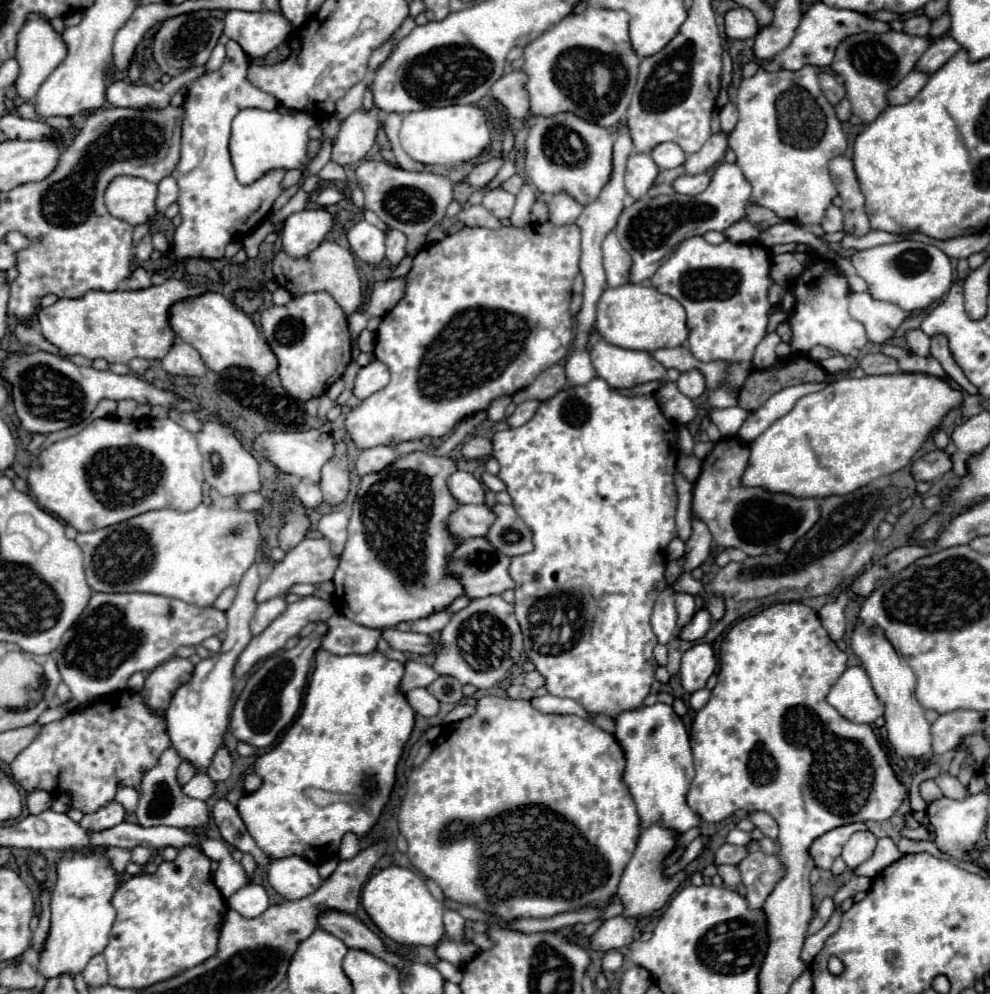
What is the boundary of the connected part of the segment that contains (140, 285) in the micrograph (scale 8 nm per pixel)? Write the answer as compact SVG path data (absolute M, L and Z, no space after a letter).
M137 268L131 276L129 276L129 288L131 290L143 290L151 286L151 276L145 268Z

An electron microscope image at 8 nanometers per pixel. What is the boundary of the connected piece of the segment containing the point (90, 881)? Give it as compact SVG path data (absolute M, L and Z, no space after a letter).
M67 850L57 866L57 874L57 884L51 890L51 928L37 962L37 972L43 978L81 974L87 962L105 950L115 922L111 896L117 890L119 880L115 878L115 872L105 856L81 856L79 852Z

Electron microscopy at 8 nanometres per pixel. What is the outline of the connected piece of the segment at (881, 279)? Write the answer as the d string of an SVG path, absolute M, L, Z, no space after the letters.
M903 240L861 250L855 252L849 260L853 262L857 274L869 284L869 292L873 298L897 304L899 308L909 312L923 310L941 300L953 284L951 260L937 246L917 240Z

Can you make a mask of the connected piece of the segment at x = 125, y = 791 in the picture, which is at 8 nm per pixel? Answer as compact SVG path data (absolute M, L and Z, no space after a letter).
M119 788L119 790L117 790L115 800L125 808L125 812L127 812L127 814L133 814L133 812L135 812L135 806L137 806L137 800L139 800L139 796L137 796L137 792L135 792L133 788Z

